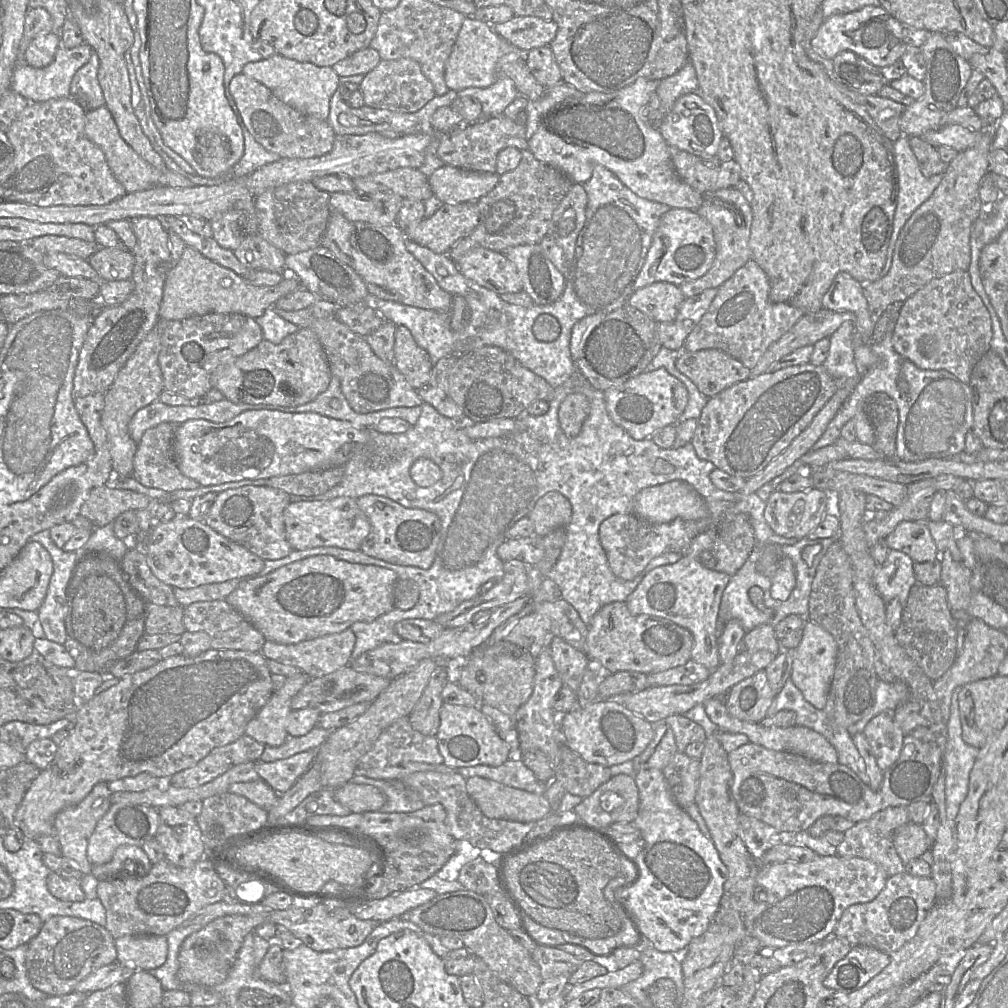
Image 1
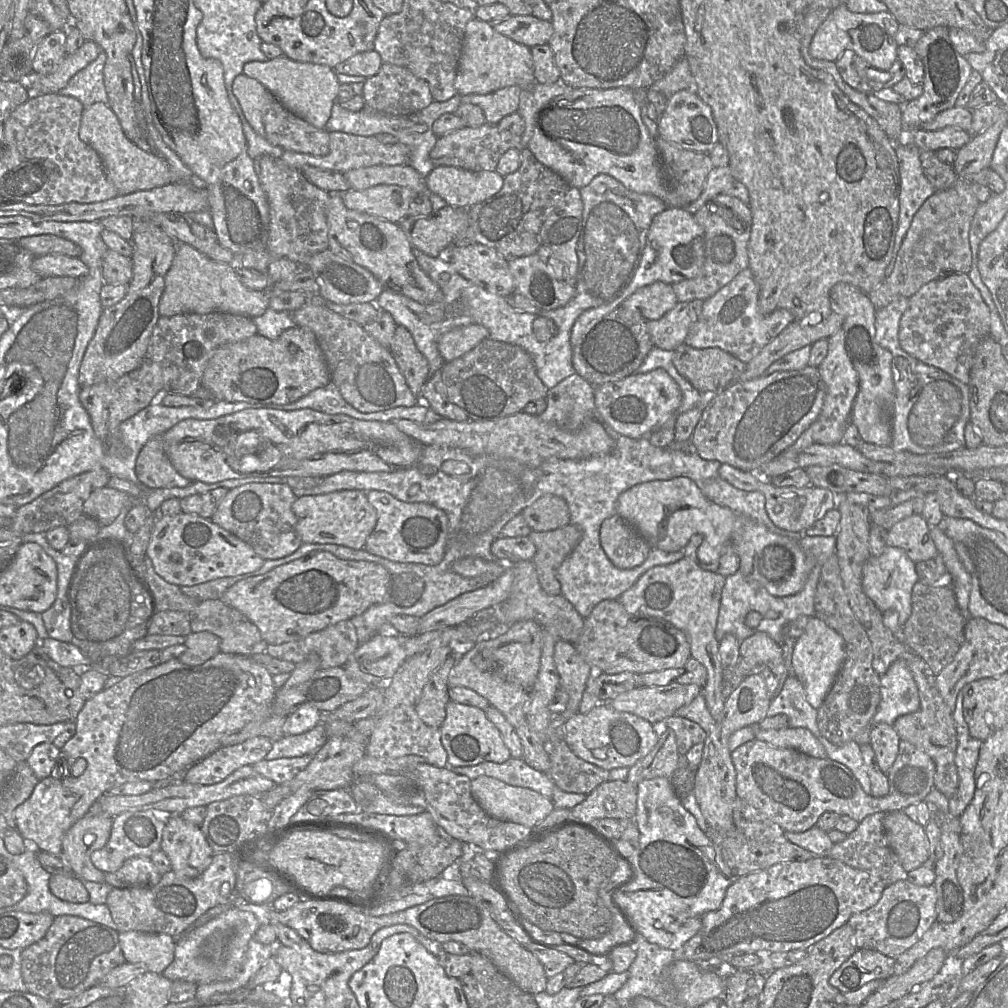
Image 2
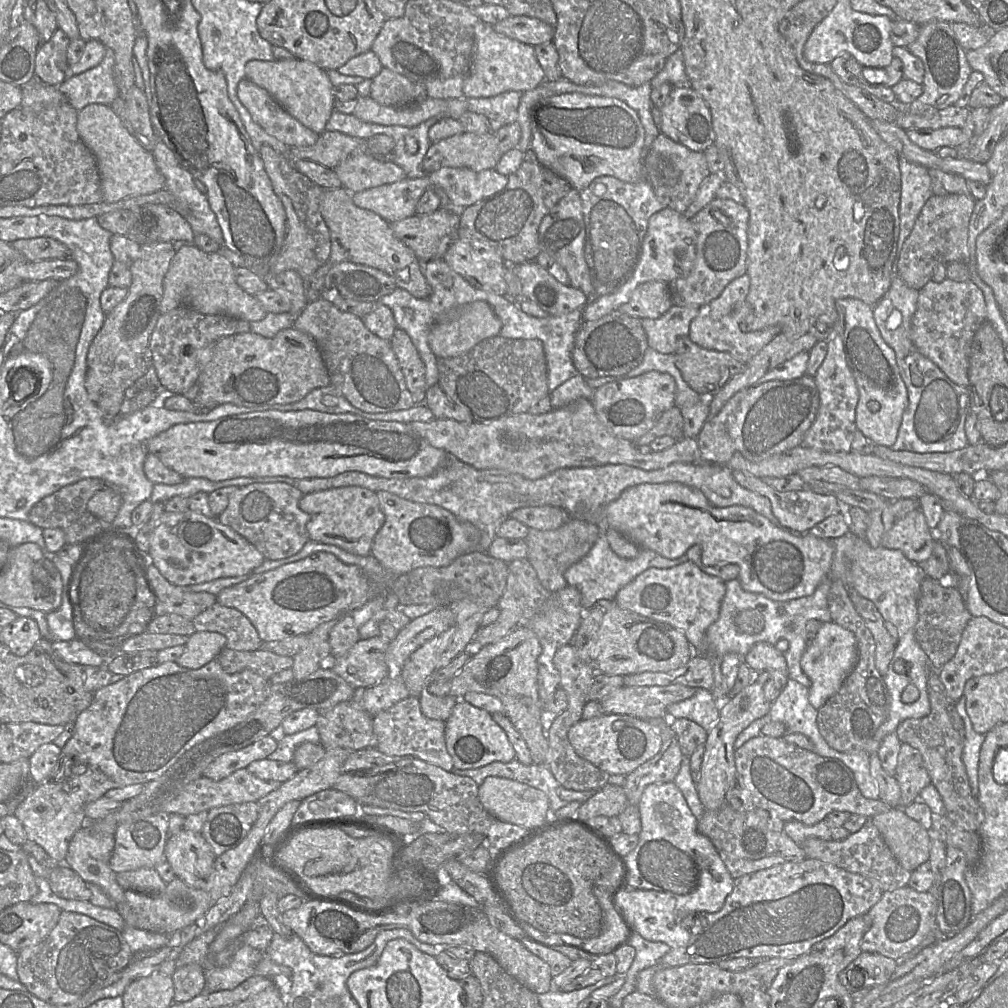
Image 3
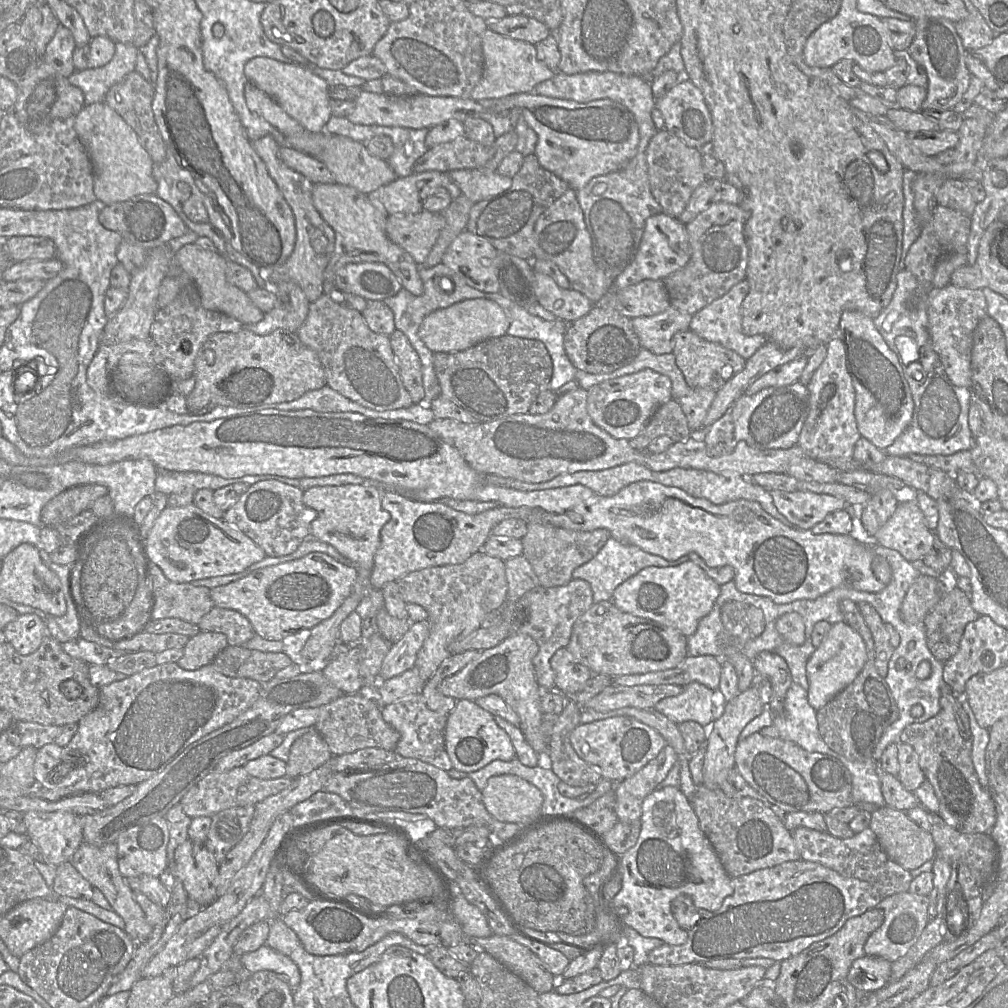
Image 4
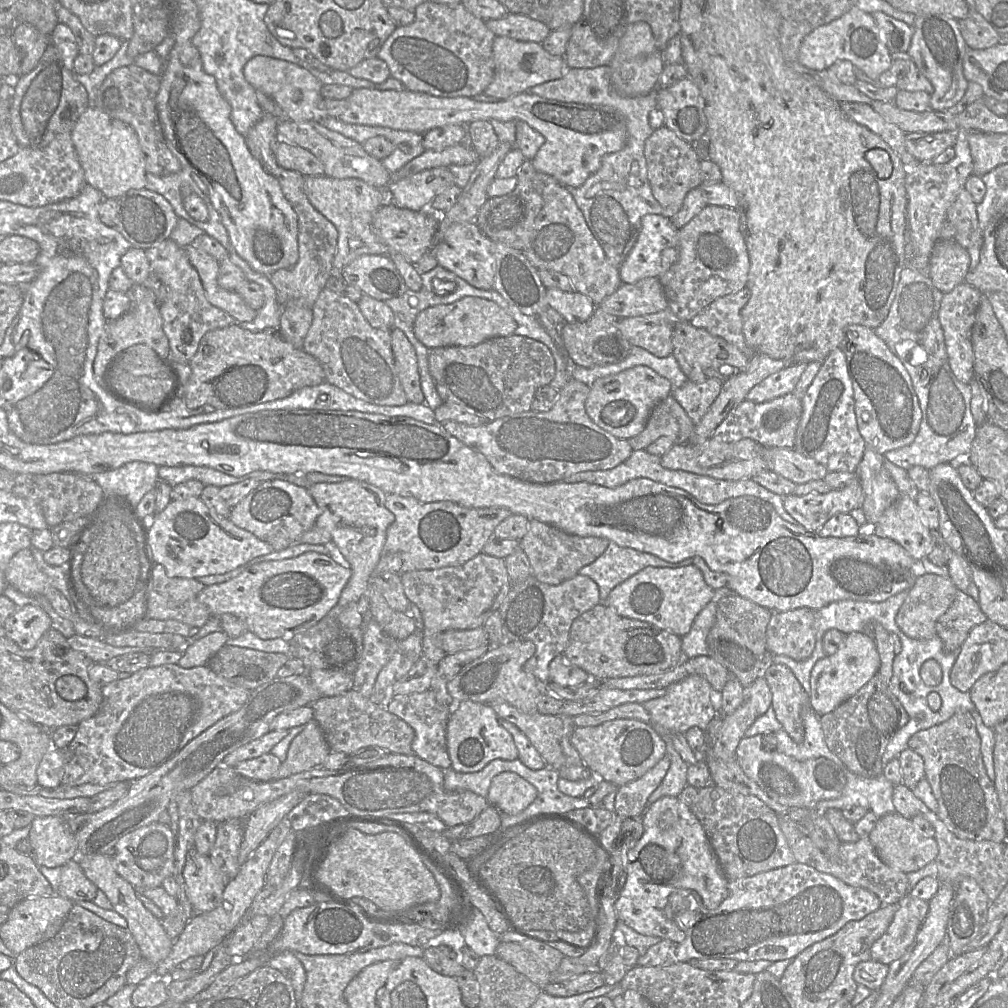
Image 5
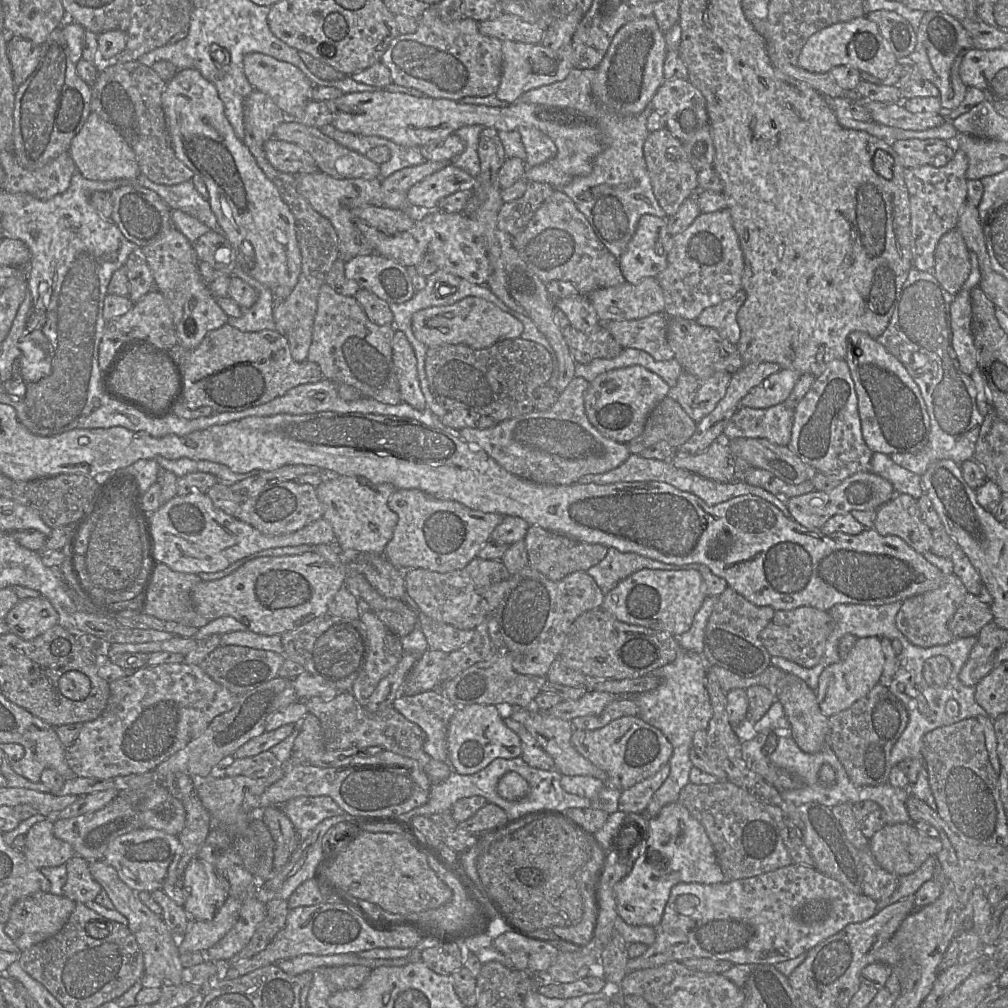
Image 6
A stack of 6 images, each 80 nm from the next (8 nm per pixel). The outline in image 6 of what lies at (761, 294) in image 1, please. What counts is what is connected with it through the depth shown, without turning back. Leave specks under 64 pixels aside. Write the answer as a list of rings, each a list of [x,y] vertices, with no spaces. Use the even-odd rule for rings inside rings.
[[[741,289],[732,298],[705,308],[696,322],[701,326],[717,330],[721,337],[737,345],[740,339],[737,313],[745,300],[746,292]]]

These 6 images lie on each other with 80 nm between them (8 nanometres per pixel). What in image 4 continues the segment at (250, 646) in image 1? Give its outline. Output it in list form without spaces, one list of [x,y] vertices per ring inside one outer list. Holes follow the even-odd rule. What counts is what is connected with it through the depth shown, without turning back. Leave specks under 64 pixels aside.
[[[215,606],[202,617],[198,627],[201,632],[217,632],[226,635],[230,646],[242,646],[256,635],[244,615],[235,610]]]

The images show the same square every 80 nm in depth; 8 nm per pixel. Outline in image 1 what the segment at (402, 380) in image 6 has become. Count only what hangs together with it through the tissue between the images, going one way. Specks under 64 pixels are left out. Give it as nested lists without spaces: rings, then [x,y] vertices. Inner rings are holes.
[[[397,326],[394,343],[394,365],[416,391],[430,379],[433,364],[428,353],[417,345],[411,332]]]

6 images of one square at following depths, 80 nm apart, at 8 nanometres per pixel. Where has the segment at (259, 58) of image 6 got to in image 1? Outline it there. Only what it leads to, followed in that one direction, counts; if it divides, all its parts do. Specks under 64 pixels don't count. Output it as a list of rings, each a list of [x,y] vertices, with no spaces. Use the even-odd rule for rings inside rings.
[[[279,54],[245,64],[242,73],[265,85],[285,104],[325,121],[329,116],[331,98],[341,84],[339,76],[332,67],[318,67],[311,63],[297,62]]]

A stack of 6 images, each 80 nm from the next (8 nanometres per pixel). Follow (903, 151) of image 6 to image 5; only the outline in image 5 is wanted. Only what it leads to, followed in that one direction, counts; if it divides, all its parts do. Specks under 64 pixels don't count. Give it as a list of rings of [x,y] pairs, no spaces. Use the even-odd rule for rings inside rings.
[[[951,131],[937,133],[912,132],[905,134],[907,151],[921,163],[931,162],[946,148],[953,147],[956,134]]]

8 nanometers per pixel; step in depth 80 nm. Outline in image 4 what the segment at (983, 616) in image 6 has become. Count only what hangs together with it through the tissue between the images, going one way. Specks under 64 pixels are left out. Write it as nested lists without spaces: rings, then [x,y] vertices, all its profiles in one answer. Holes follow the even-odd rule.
[[[945,579],[945,590],[941,599],[923,620],[927,646],[935,659],[942,663],[951,659],[959,650],[965,627],[979,616],[971,605],[970,597]]]

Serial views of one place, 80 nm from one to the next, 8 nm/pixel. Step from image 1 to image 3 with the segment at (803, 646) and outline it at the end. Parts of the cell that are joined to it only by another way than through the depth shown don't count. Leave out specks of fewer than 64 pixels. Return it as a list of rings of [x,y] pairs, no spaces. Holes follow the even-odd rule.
[[[834,622],[822,623],[816,637],[807,645],[800,660],[801,668],[811,682],[808,688],[808,700],[816,710],[837,693],[854,668],[857,659],[858,652],[854,634]]]

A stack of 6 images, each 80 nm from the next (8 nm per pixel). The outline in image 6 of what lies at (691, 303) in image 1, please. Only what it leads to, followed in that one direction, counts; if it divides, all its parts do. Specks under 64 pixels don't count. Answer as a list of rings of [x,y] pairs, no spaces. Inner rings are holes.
[[[659,312],[641,319],[609,321],[605,326],[623,349],[643,350],[665,361],[674,358],[667,339],[668,320],[665,312]]]

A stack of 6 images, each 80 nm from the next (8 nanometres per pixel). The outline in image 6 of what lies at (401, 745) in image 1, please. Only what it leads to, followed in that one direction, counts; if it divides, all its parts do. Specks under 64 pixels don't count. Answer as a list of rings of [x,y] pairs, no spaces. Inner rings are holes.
[[[440,689],[415,695],[399,695],[392,707],[425,733],[424,751],[433,759],[448,762],[447,730],[456,706]]]

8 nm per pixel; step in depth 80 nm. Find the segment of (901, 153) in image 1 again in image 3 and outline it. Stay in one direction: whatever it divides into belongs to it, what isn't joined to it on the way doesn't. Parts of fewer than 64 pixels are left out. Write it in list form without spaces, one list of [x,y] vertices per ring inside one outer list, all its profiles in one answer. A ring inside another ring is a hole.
[[[899,156],[901,197],[899,206],[900,231],[896,256],[910,235],[925,202],[933,195],[932,182],[926,167]]]

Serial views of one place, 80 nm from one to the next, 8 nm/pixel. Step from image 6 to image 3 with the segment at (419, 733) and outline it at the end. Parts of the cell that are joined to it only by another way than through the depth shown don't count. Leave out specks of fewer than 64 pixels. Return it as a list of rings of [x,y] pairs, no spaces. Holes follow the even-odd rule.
[[[358,691],[356,696],[350,700],[340,702],[327,710],[317,710],[317,726],[320,736],[320,743],[325,749],[346,748],[356,751],[363,748],[376,748],[377,739],[373,731],[373,716],[365,711],[358,702]]]

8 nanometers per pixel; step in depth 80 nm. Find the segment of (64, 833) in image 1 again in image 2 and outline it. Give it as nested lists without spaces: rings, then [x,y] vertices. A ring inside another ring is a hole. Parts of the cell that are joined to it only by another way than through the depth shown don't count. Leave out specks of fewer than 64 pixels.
[[[98,800],[64,835],[62,857],[72,874],[82,881],[105,883],[105,873],[93,865],[91,854],[107,844],[112,821],[113,817],[103,812]]]

